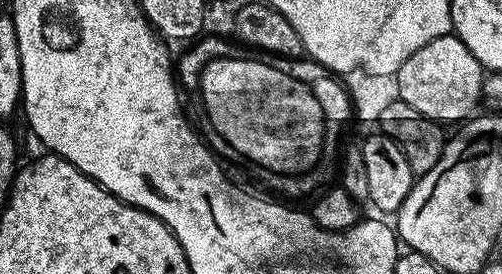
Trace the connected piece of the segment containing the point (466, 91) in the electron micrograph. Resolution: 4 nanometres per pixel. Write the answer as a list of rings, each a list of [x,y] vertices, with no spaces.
[[[436,34],[429,41],[429,45],[421,45],[421,49],[417,49],[417,53],[413,53],[413,57],[409,57],[405,65],[401,65],[397,72],[398,98],[413,109],[417,109],[417,113],[421,113],[426,119],[434,119],[440,125],[455,122],[458,124],[472,114],[470,111],[475,106],[480,106],[484,78],[485,68],[477,61],[477,57],[473,57],[473,53],[469,53],[469,49],[460,41],[458,35]]]

